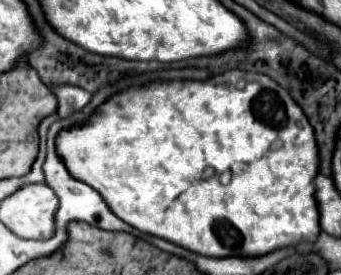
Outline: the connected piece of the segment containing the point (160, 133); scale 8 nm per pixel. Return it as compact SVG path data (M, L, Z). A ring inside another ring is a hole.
M232 69L232 71L220 73L206 81L156 81L146 87L126 89L114 95L108 103L104 103L98 109L98 113L90 117L86 125L62 131L56 139L56 149L60 157L64 159L64 165L72 173L72 177L94 187L102 195L110 211L118 215L118 219L122 219L124 223L132 225L134 229L142 233L168 239L170 243L178 243L178 247L184 247L204 257L214 257L214 259L224 259L224 257L234 257L234 255L236 257L262 257L262 255L268 255L284 247L294 247L300 241L314 243L322 229L318 201L316 201L316 185L314 185L314 179L320 169L320 153L316 151L316 135L312 135L312 125L308 123L308 119L304 119L304 111L294 103L288 91L284 91L268 75ZM208 167L214 169L212 177L204 175ZM222 174L226 174L228 176L226 179L229 180L221 181Z

